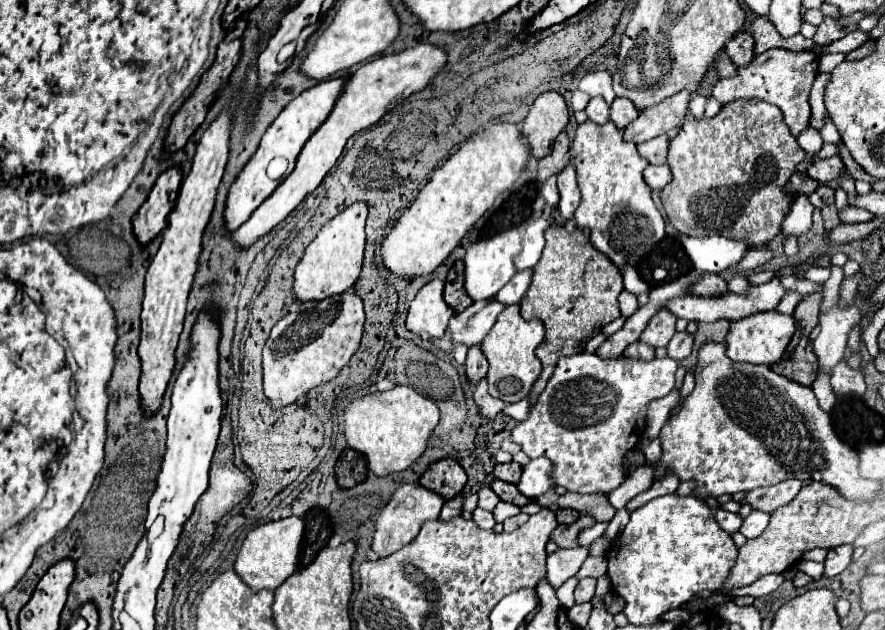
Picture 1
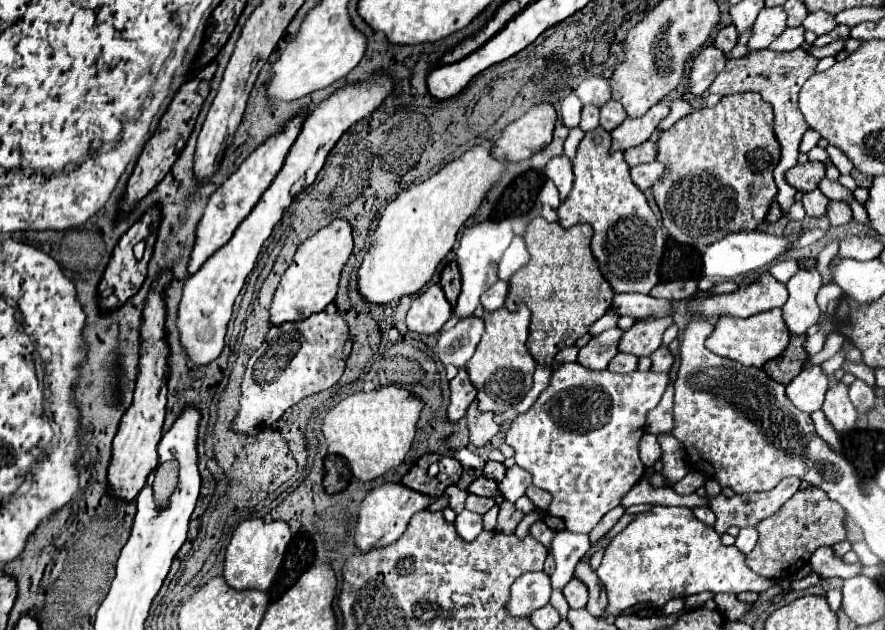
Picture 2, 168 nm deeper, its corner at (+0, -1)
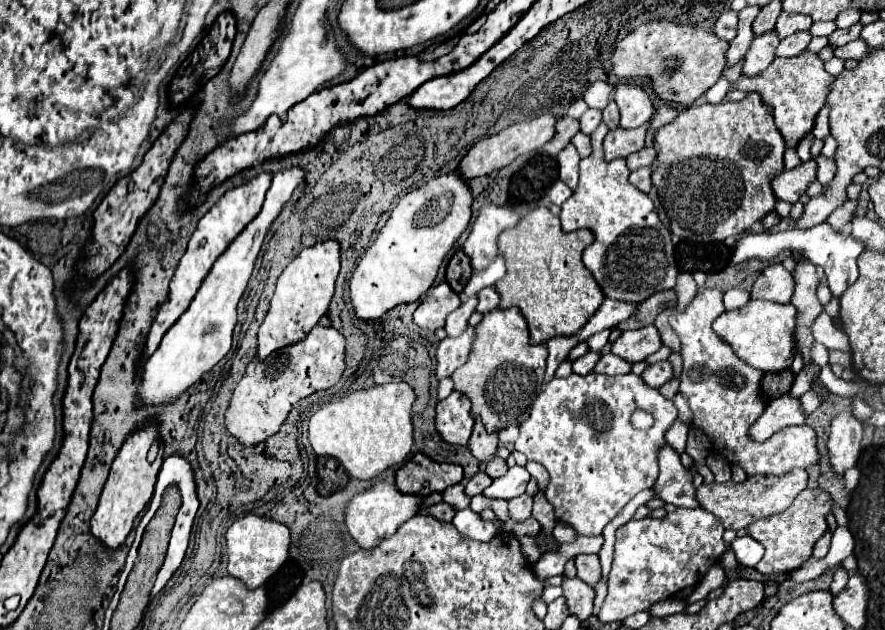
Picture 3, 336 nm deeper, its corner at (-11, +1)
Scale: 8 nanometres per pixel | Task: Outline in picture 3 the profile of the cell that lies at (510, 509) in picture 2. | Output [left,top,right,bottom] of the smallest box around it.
[510,494,532,522]

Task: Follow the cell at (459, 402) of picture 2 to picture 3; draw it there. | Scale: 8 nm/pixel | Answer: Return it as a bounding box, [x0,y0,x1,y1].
[436,392,472,444]

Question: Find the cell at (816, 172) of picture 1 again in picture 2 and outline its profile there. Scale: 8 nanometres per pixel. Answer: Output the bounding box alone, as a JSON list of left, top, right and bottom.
[785,162,825,192]

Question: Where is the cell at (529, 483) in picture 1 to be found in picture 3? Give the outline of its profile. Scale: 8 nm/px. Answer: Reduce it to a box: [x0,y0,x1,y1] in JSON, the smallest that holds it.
[484,466,530,500]

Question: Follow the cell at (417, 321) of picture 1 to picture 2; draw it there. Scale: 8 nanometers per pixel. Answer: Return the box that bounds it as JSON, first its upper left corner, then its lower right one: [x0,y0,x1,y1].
[407,284,451,334]

